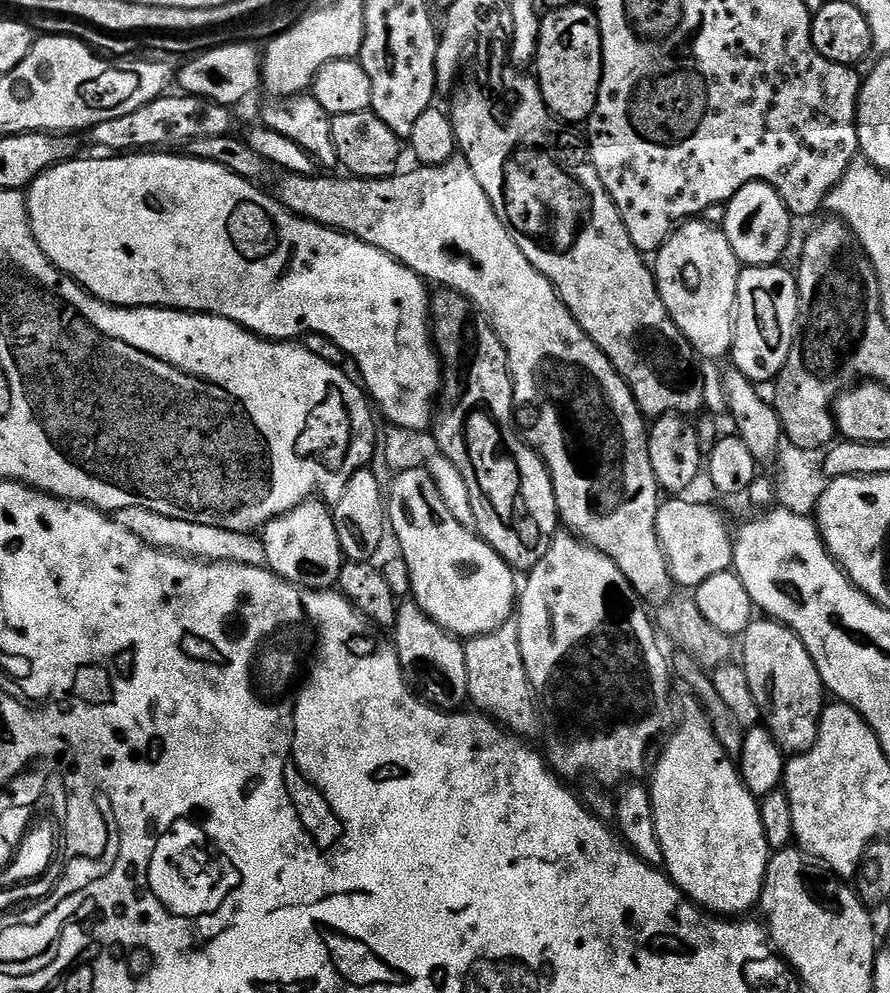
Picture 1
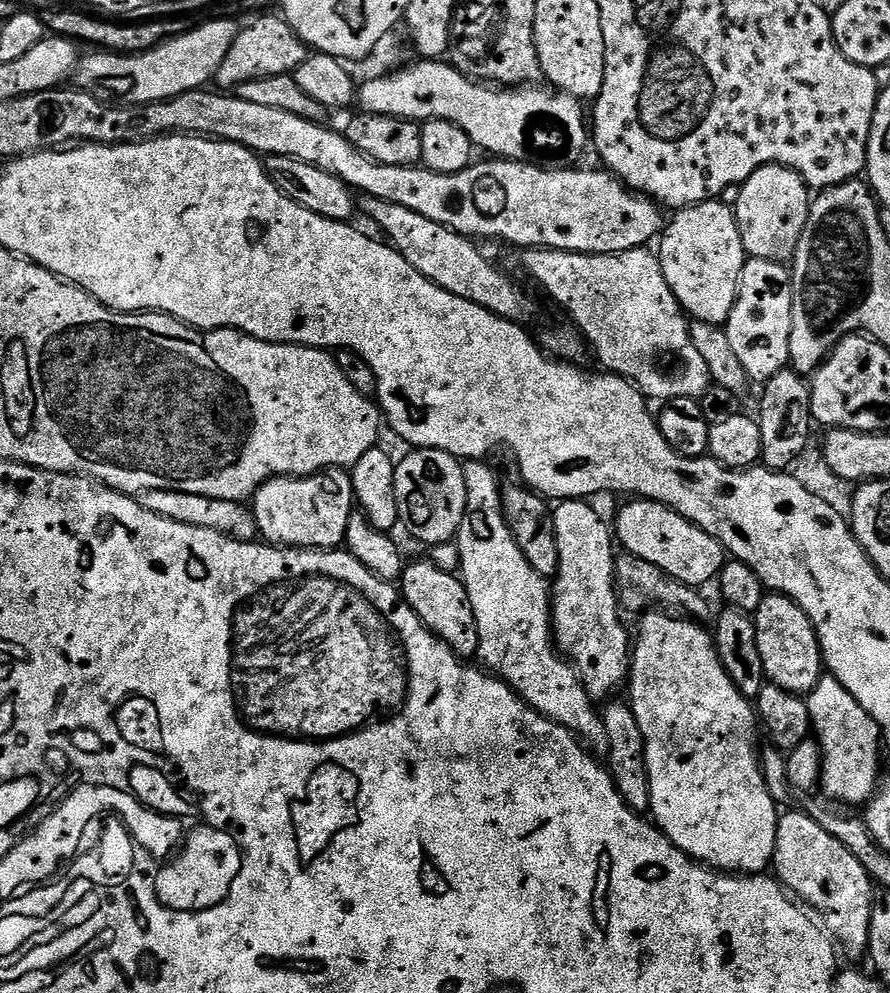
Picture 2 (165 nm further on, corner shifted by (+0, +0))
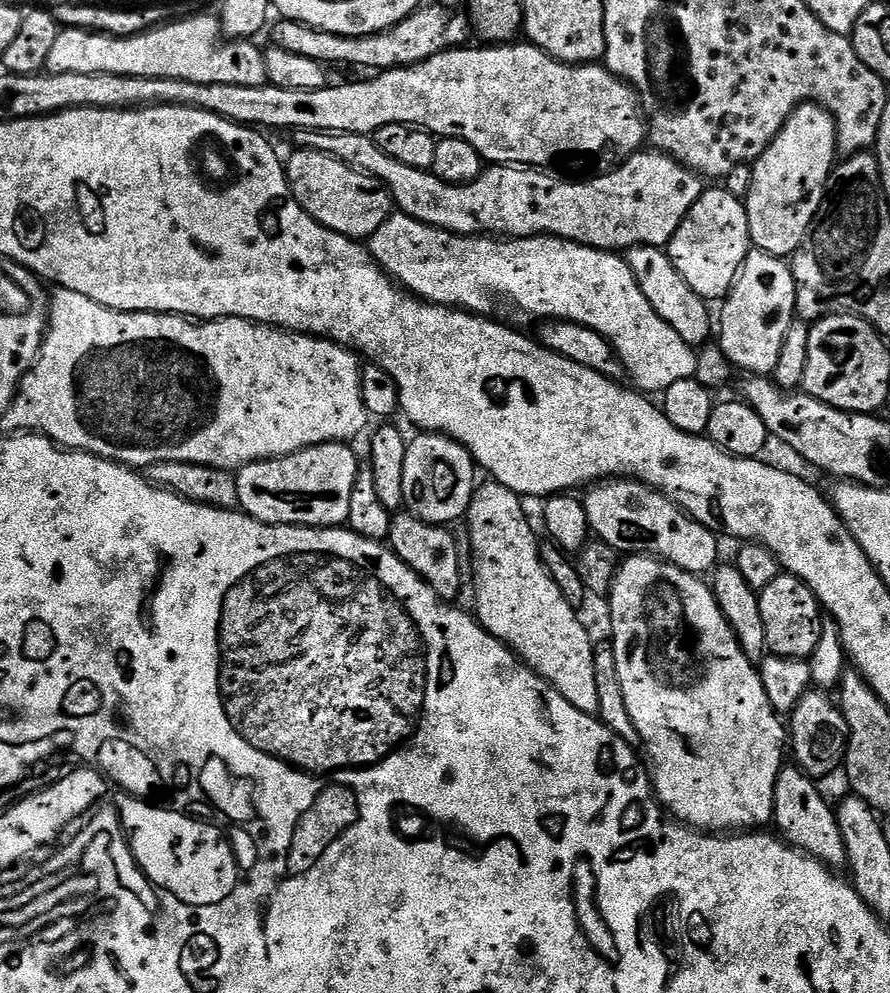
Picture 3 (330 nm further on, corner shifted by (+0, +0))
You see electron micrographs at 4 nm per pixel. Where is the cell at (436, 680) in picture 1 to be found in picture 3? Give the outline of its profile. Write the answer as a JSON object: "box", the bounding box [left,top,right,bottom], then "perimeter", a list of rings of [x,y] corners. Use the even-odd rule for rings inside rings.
{"box":[387,514,462,602],"perimeter":[[[396,514],[392,517],[387,543],[396,557],[410,570],[414,570],[436,591],[437,596],[445,602],[455,601],[455,596],[462,591],[460,582],[460,563],[458,562],[457,537],[451,536],[447,527],[428,524],[411,514]]]}

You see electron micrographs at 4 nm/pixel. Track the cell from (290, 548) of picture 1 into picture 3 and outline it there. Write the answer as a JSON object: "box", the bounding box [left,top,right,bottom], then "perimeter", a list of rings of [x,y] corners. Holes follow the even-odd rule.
{"box":[235,442,357,528],"perimeter":[[[344,442],[319,444],[276,460],[259,460],[235,473],[240,508],[263,524],[273,526],[334,528],[347,525],[357,467],[355,450]]]}

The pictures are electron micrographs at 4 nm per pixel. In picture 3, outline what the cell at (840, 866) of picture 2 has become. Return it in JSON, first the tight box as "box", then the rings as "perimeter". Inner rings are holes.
{"box":[774,766,848,870],"perimeter":[[[785,766],[780,770],[780,777],[776,779],[774,790],[775,831],[792,847],[815,856],[817,860],[833,869],[840,870],[848,863],[846,846],[842,842],[842,832],[838,830],[838,822],[833,805],[824,801],[822,793],[816,789],[817,781],[813,777],[805,776],[796,766]]]}

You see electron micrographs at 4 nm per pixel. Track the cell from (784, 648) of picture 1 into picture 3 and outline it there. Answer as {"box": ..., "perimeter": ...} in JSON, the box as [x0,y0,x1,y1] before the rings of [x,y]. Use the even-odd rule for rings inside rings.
{"box":[758,574,825,660],"perimeter":[[[781,574],[770,582],[770,586],[758,593],[762,610],[762,630],[766,630],[766,649],[773,656],[808,660],[822,638],[825,613],[820,606],[820,599],[797,576]]]}

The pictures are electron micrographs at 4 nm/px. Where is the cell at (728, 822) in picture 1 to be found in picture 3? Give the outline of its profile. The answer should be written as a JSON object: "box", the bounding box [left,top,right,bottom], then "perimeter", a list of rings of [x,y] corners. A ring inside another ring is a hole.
{"box":[606,554,786,834],"perimeter":[[[632,554],[628,560],[616,569],[616,577],[606,603],[612,607],[612,641],[610,647],[618,666],[618,682],[622,682],[622,698],[626,698],[626,710],[630,710],[630,718],[634,722],[636,732],[640,736],[640,744],[644,748],[643,755],[648,755],[650,765],[650,783],[654,795],[661,805],[679,823],[708,834],[724,834],[729,830],[756,830],[773,819],[774,790],[776,779],[780,777],[781,768],[785,767],[786,756],[786,724],[770,706],[770,698],[766,698],[766,690],[762,686],[762,678],[757,665],[746,658],[734,630],[726,622],[722,610],[716,601],[716,594],[707,583],[704,584],[699,575],[683,572],[678,566],[666,560],[658,560],[654,556]]]}

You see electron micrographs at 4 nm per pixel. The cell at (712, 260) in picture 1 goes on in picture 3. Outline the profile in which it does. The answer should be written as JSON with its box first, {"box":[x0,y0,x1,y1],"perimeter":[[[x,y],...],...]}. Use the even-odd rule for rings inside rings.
{"box":[666,186,752,301],"perimeter":[[[724,186],[709,187],[700,197],[698,202],[689,210],[688,217],[678,226],[672,235],[672,240],[666,246],[670,262],[678,270],[678,274],[685,279],[686,285],[701,296],[704,301],[723,301],[736,285],[736,277],[740,275],[740,268],[744,265],[750,251],[752,235],[748,229],[748,210],[744,200],[739,200],[730,194]]]}

